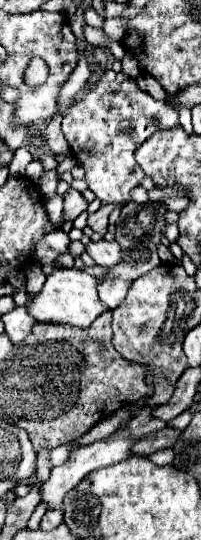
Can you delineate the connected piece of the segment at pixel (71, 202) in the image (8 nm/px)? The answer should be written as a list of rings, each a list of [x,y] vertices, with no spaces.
[[[70,187],[66,191],[66,195],[64,195],[64,209],[80,209],[80,213],[82,213],[82,211],[86,211],[86,207],[88,207],[86,199],[78,191],[74,191]]]

